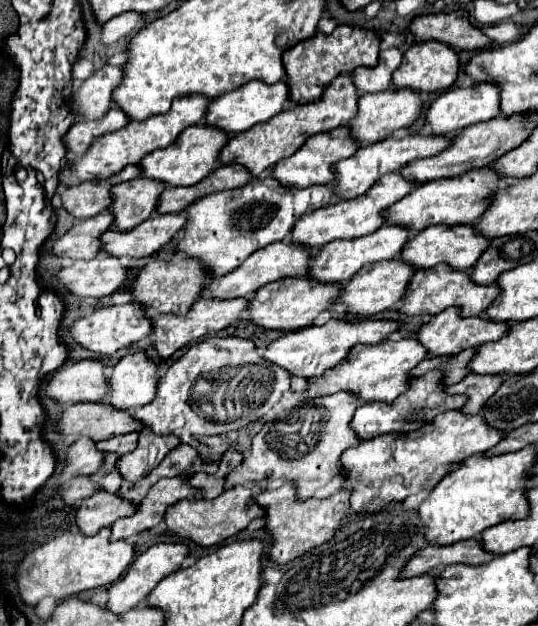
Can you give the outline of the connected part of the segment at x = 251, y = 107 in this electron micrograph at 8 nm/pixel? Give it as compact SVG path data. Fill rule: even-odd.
M253 80L251 84L243 84L243 88L237 88L235 92L225 92L223 96L211 100L207 114L205 114L205 124L219 128L227 134L239 134L249 130L251 126L265 122L269 118L273 118L275 114L279 114L287 104L287 84L279 82L279 84L263 84L259 80Z

